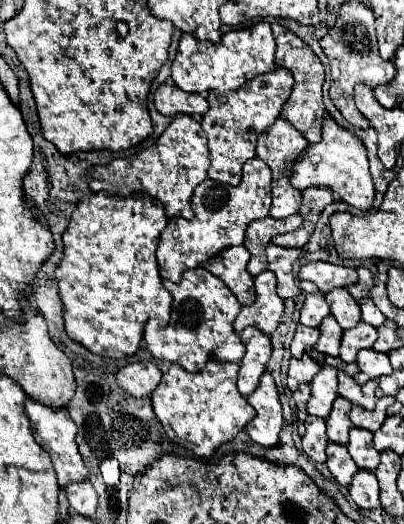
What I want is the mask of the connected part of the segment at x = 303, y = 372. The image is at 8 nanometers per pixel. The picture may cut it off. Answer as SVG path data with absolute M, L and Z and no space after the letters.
M305 354L303 358L291 358L291 366L289 366L289 378L287 378L287 386L289 390L295 390L299 384L309 384L311 378L319 372L319 364L309 356Z

